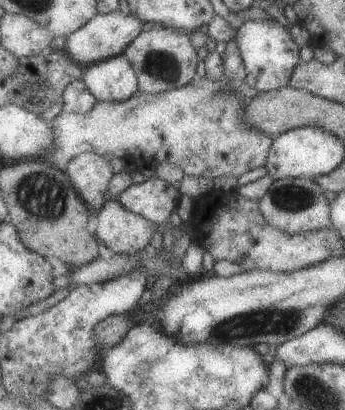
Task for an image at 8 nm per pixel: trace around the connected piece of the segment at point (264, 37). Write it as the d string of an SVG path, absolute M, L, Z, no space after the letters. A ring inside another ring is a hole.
M274 18L266 21L246 21L237 30L241 53L247 66L247 79L245 82L256 90L273 91L288 87L294 69L301 63L300 46L288 32Z

